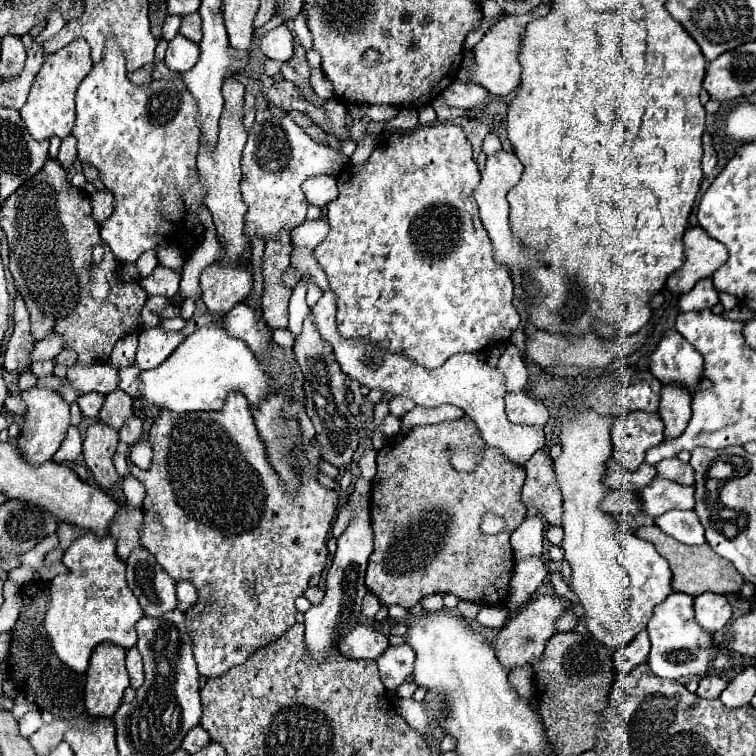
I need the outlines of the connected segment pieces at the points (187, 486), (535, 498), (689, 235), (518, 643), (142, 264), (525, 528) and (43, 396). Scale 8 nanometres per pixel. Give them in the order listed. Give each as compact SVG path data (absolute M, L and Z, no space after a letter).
M228 393L226 403L220 411L192 411L192 413L168 413L168 409L162 409L158 419L154 421L148 443L152 445L152 465L150 469L142 471L136 465L130 465L130 473L146 487L146 499L144 499L144 529L140 533L142 547L150 549L150 553L156 557L156 561L174 577L174 581L188 579L198 589L198 601L184 613L188 617L188 631L192 633L194 641L194 657L198 663L198 671L204 679L218 677L220 673L226 673L232 665L244 663L256 649L268 645L268 641L274 641L274 637L280 637L280 633L286 633L288 627L296 623L296 607L294 599L302 595L308 589L308 579L316 573L322 573L326 565L326 535L330 531L330 523L338 509L338 495L332 489L324 489L314 477L302 479L302 485L298 489L296 497L288 497L284 493L284 487L280 485L276 471L268 463L264 443L258 437L256 425L252 421L252 413L248 407L248 401L242 393Z
M538 449L524 469L526 469L526 481L522 487L524 505L526 507L534 505L538 511L542 511L542 517L548 523L560 525L562 495L556 483L552 459L544 449Z
M702 227L686 229L684 253L686 263L666 281L666 289L676 295L688 293L700 279L712 277L712 273L720 269L728 259L728 247L712 239Z
M550 595L538 597L538 599L530 601L526 607L522 607L522 613L514 615L508 621L508 625L504 625L492 641L492 647L494 647L500 663L506 669L514 669L514 667L532 665L534 661L538 661L542 651L544 651L544 645L546 645L548 637L552 637L556 633L556 619L564 611L566 611L566 607L562 605L562 601L558 597L550 597Z
M148 249L146 253L142 253L142 257L136 261L138 265L138 271L140 271L140 277L146 277L152 273L152 269L158 265L158 259L156 259L156 253L154 249Z
M526 517L524 523L512 533L514 559L540 555L544 545L544 523L540 517Z
M30 387L22 391L22 399L26 403L26 413L24 413L24 425L18 435L18 449L28 463L42 465L52 459L52 455L58 451L60 443L66 437L66 431L70 427L68 403L56 391L40 387Z

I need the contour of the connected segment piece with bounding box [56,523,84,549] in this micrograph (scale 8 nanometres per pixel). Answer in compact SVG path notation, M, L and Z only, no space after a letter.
M60 523L56 533L58 533L58 539L60 539L60 547L62 547L62 549L68 549L70 543L72 543L76 537L80 537L84 531L82 531L80 527L70 525L70 523Z

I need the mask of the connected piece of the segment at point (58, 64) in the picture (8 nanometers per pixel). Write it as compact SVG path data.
M86 39L72 41L70 45L52 53L44 61L44 65L38 71L38 75L32 83L32 89L28 93L28 101L20 109L20 115L24 117L24 123L34 139L40 141L40 139L48 139L52 135L58 135L64 139L66 135L72 133L74 119L76 119L74 95L76 95L80 81L88 75L90 69L92 69L92 59L90 59L90 45Z

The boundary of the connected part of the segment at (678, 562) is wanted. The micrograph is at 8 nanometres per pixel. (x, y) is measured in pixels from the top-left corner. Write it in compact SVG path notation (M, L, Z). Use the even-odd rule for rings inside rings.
M656 525L654 527L640 527L640 529L634 531L634 535L640 537L640 539L644 539L644 541L650 541L656 547L656 551L670 563L672 587L676 591L684 591L684 593L690 593L694 597L700 595L700 593L704 593L704 591L712 591L712 593L720 591L724 595L728 595L728 593L738 595L738 587L740 587L740 583L744 579L740 577L740 573L724 557L718 557L708 543L704 543L700 547L684 545L684 543L676 541L674 537L668 537L660 529L656 529Z

